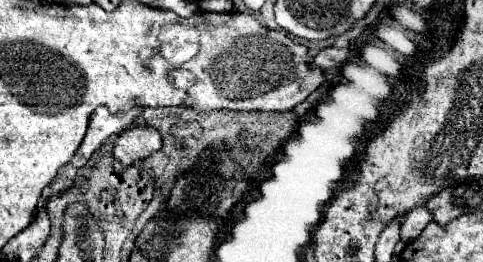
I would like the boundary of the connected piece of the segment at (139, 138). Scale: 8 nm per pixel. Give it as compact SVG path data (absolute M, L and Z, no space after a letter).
M148 124L132 126L128 132L118 134L114 142L114 166L118 170L124 170L144 158L148 158L152 152L162 148L162 138L156 132L156 128Z

